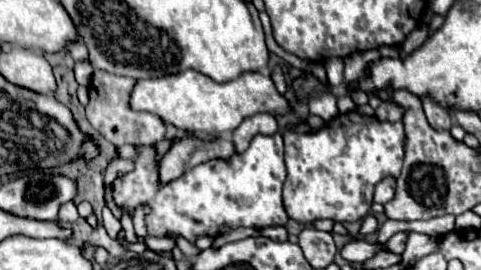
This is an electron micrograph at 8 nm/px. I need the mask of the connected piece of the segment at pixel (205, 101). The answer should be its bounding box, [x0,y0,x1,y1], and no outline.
[130,70,290,136]

